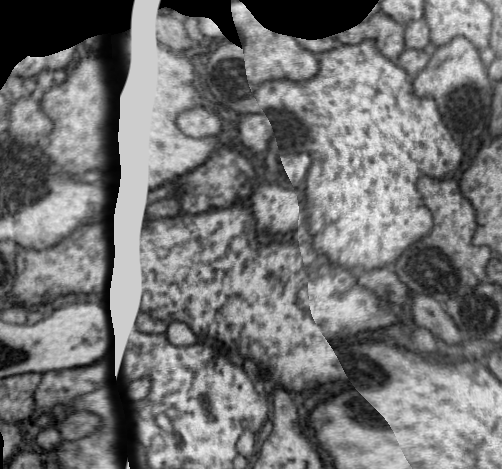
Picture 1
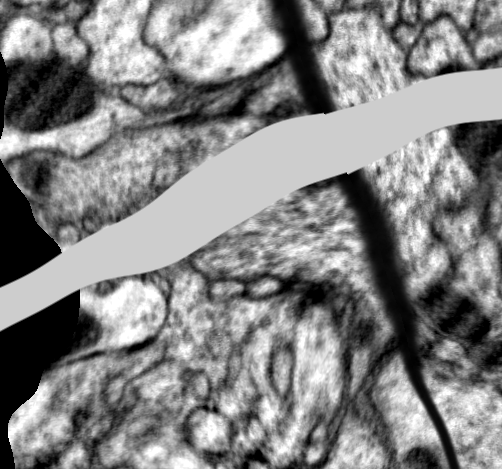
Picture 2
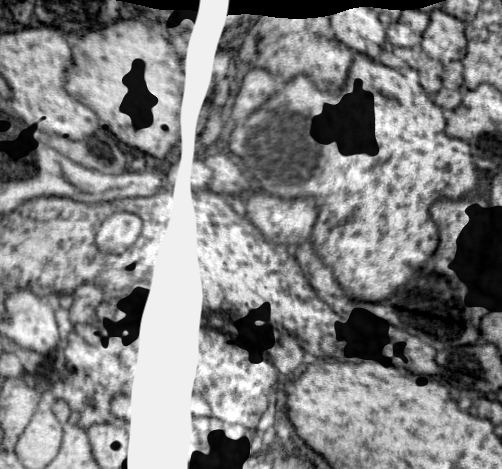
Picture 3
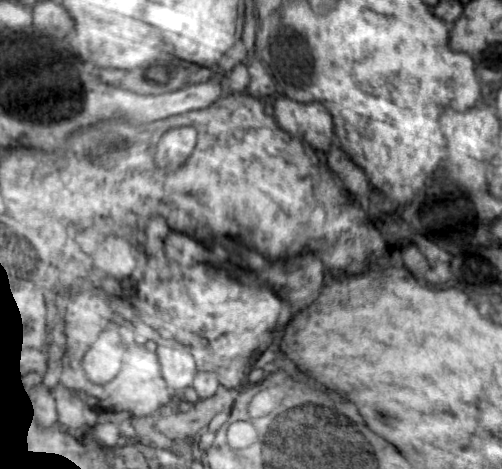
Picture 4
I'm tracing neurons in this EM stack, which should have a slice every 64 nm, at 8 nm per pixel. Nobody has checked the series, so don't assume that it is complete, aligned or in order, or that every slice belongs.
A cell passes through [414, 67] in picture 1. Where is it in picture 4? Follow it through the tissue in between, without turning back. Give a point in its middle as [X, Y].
[450, 10]

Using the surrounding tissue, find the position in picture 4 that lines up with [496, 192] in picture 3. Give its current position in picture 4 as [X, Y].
[501, 106]

